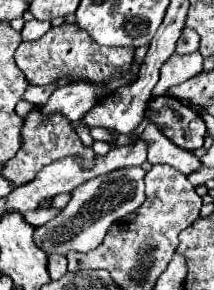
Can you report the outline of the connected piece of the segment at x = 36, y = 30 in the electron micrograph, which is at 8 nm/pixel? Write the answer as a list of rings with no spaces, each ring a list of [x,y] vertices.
[[[29,20],[29,22],[25,22],[25,26],[23,26],[23,30],[21,30],[21,38],[23,38],[23,40],[37,40],[37,38],[41,38],[49,28],[51,28],[49,22]]]

